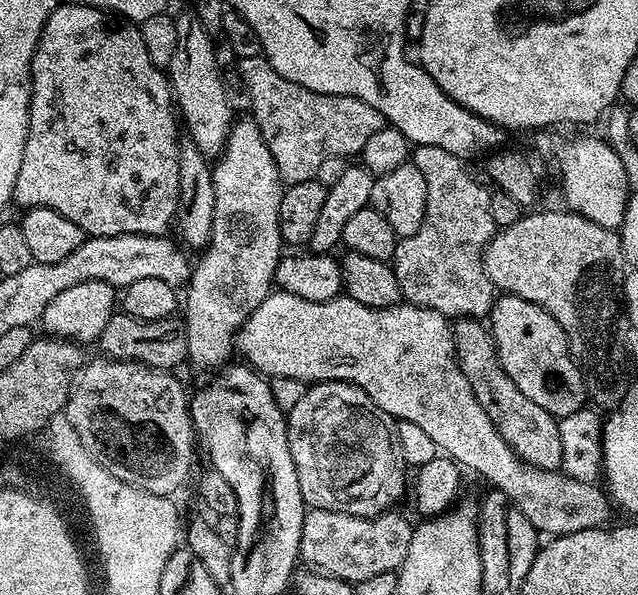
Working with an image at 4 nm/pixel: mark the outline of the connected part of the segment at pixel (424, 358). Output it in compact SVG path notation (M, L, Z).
M270 292L263 300L263 304L259 304L259 308L255 308L255 312L251 312L249 319L241 325L241 329L235 339L235 346L239 354L246 358L242 359L253 370L265 376L275 378L287 376L306 384L314 382L349 382L353 386L358 386L363 392L367 392L367 396L371 396L371 400L375 400L375 404L379 404L379 408L383 408L383 412L390 414L397 422L416 424L419 428L423 428L423 432L427 432L427 436L431 436L431 440L435 440L438 451L444 452L448 457L452 458L459 467L464 468L466 471L469 469L474 470L477 474L482 474L490 482L488 485L492 489L511 496L511 500L523 512L523 516L527 516L527 520L531 520L533 527L542 535L560 536L563 534L574 534L584 530L596 530L608 523L605 521L609 518L611 503L608 493L600 485L583 483L582 480L572 479L571 476L557 470L540 470L534 466L529 466L521 461L521 457L506 444L503 436L499 436L499 432L495 428L491 416L487 416L483 404L479 404L479 400L475 400L475 392L471 392L471 384L467 380L467 376L463 376L461 366L457 362L457 345L453 339L453 327L450 319L439 312L428 310L422 306L410 306L408 304L398 304L396 306L388 306L387 308L371 308L370 306L359 304L355 299L348 296L338 296L329 302L312 302L311 300L303 300L294 294Z

